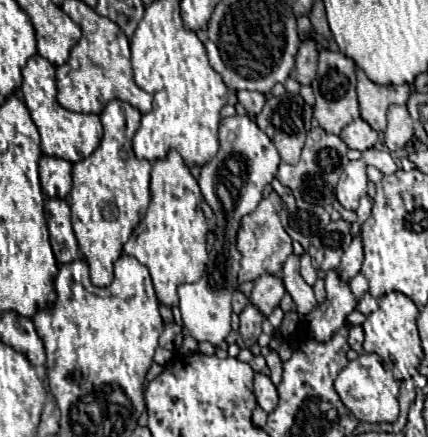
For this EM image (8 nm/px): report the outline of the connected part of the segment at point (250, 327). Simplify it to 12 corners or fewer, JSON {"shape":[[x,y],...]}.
{"shape":[[248,300],[240,312],[240,336],[254,344],[264,316]]}

